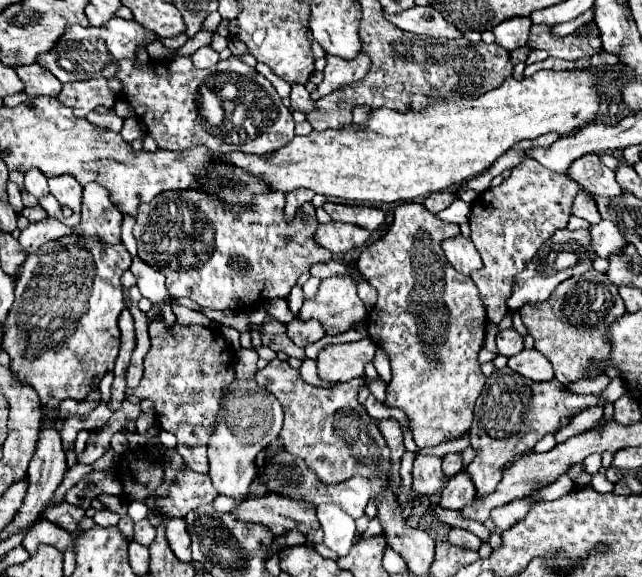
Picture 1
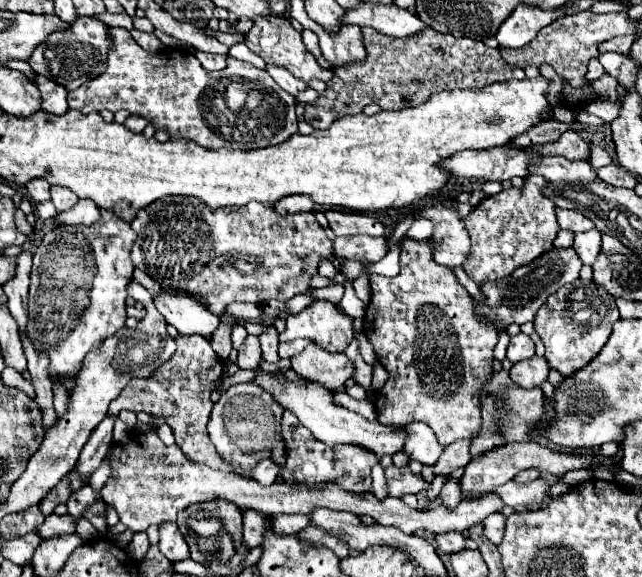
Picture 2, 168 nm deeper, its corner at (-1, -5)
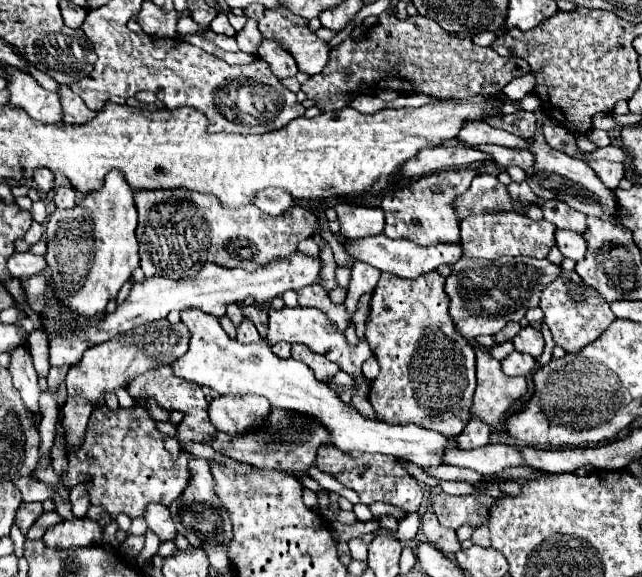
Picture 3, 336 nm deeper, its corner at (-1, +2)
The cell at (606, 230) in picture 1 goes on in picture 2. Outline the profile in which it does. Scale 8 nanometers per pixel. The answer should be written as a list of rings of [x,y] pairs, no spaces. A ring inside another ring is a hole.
[[[591,229],[585,233],[575,233],[573,247],[577,249],[577,253],[581,255],[581,261],[585,265],[593,265],[601,251],[601,233],[597,229]]]

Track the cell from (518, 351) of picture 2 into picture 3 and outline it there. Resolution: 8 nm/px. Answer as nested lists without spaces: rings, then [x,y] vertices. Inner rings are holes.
[[[531,326],[521,328],[521,332],[513,338],[513,344],[515,344],[517,352],[529,354],[533,358],[539,358],[543,354],[543,348],[545,348],[541,332],[535,330],[535,328],[531,328]]]

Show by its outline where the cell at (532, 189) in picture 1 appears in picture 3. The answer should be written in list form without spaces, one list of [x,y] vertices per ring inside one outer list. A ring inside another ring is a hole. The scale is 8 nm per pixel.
[[[501,212],[501,216],[471,216],[461,224],[461,244],[463,256],[475,256],[485,260],[497,260],[501,256],[531,256],[547,258],[549,250],[555,246],[553,224],[541,220],[535,222],[529,216],[515,216],[515,212]]]

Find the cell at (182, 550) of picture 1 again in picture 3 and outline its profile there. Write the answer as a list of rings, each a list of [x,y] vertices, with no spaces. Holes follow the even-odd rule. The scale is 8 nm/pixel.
[[[147,504],[143,518],[145,518],[149,530],[151,530],[153,534],[157,534],[157,538],[159,538],[161,542],[175,538],[177,528],[175,528],[175,524],[173,524],[173,518],[171,518],[167,506],[163,506],[163,504]]]

